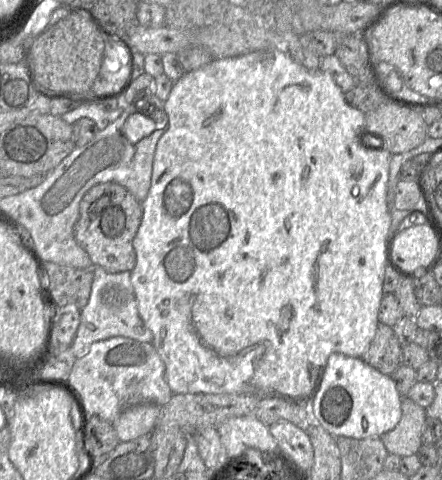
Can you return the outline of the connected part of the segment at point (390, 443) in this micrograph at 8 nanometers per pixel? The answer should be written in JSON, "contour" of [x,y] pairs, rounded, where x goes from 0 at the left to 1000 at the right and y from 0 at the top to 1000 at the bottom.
{"contour":[[[923,827],[910,829],[910,865],[900,883],[860,913],[880,946],[905,952],[943,948],[955,927],[964,852]]]}

